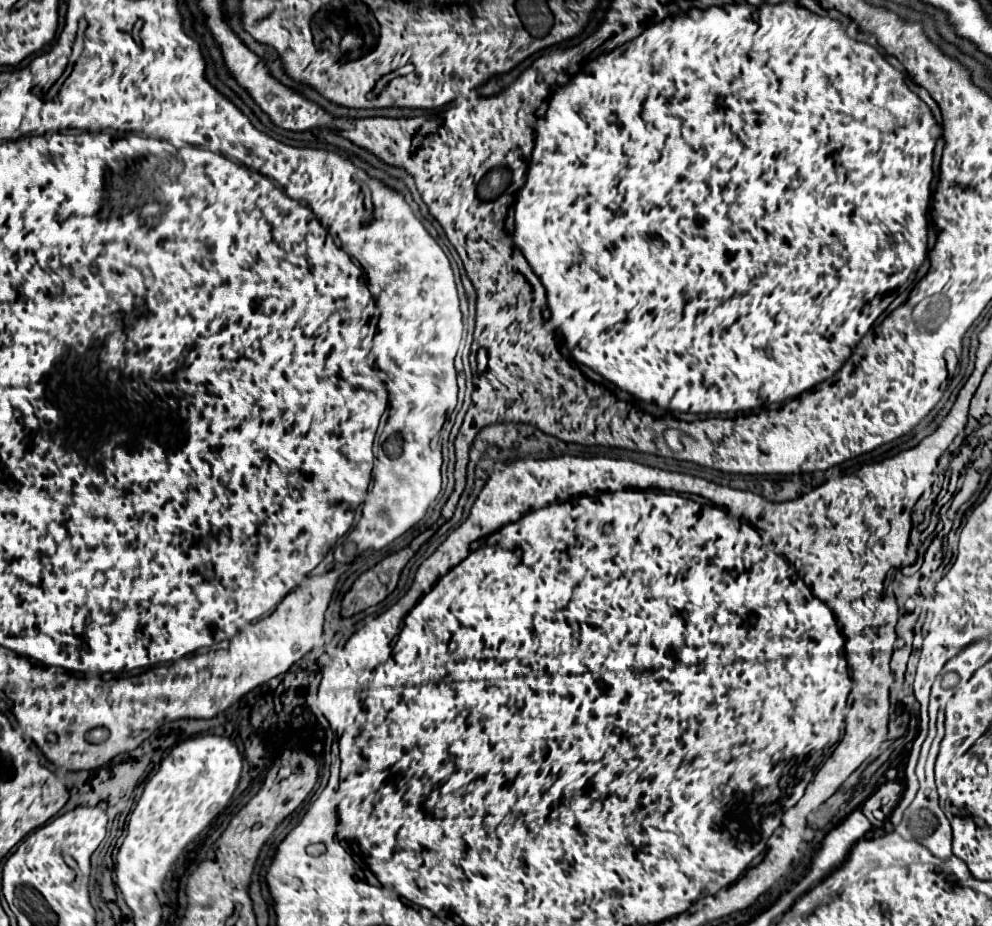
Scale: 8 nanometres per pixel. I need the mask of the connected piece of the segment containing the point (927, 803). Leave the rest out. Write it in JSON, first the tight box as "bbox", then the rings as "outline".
{"bbox":[895,788,953,860],"outline":[[[921,788],[913,804],[905,810],[901,824],[895,828],[905,840],[917,840],[933,856],[945,860],[953,856],[951,852],[951,824],[939,808],[935,790]]]}

